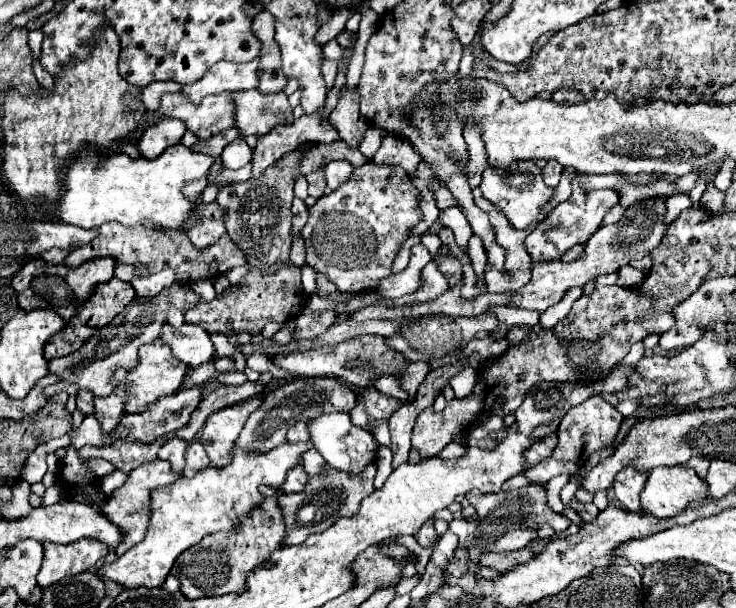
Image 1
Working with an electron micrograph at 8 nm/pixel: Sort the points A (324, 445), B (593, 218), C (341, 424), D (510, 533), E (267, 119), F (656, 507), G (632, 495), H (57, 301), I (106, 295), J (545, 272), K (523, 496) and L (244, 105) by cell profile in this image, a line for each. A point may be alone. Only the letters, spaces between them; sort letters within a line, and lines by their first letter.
A C
B
D K
E L
F
G
H
I
J

